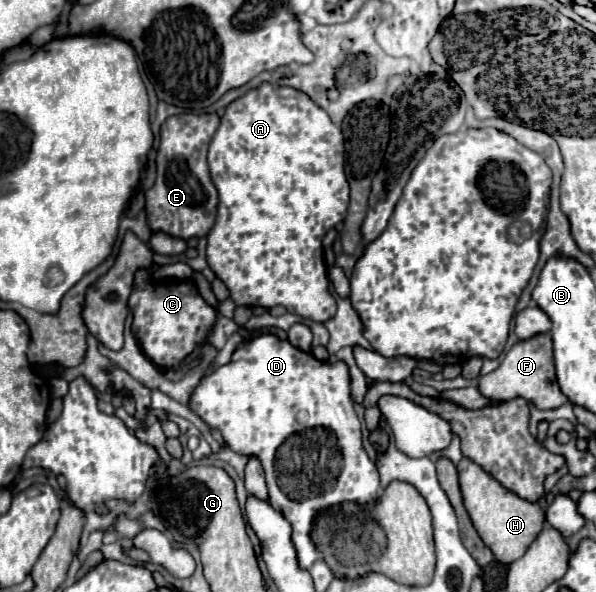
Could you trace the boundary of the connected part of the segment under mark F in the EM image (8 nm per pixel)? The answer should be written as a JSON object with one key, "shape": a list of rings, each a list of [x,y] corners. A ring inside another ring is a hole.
{"shape":[[[539,334],[529,340],[517,342],[503,358],[497,370],[479,376],[477,388],[481,396],[489,400],[513,400],[513,398],[525,398],[533,402],[539,410],[553,410],[567,402],[567,396],[559,390],[557,378],[555,378],[555,366],[553,366],[553,342],[549,334]]]}

